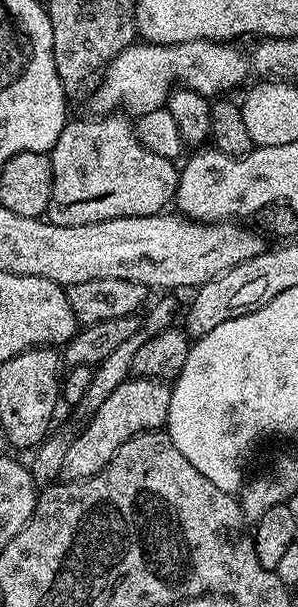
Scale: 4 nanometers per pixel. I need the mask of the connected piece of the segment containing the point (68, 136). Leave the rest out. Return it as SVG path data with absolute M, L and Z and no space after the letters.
M119 113L96 116L93 122L69 121L62 136L50 152L52 160L52 195L47 221L59 226L76 226L80 222L105 222L111 218L145 218L161 213L173 201L178 185L178 166L173 159L150 152L136 138L136 127L119 118Z

